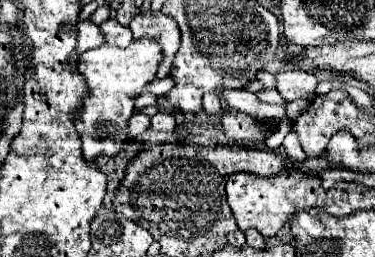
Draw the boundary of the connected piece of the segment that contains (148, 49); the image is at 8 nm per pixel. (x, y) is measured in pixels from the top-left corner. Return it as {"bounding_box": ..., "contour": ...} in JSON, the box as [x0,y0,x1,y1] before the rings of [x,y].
{"bounding_box":[77,41,163,161],"contour":[[[133,41],[129,47],[115,47],[103,43],[97,49],[79,55],[77,69],[85,75],[91,95],[83,101],[77,123],[77,131],[83,139],[83,155],[87,161],[95,161],[99,155],[113,157],[121,151],[127,139],[127,121],[133,115],[133,103],[141,95],[143,87],[151,83],[163,61],[159,43],[155,41]]]}

